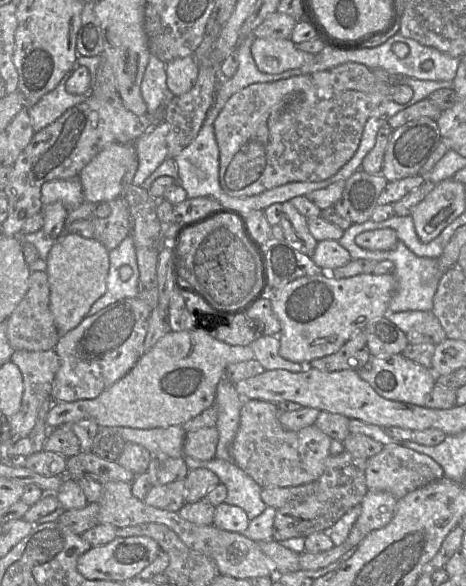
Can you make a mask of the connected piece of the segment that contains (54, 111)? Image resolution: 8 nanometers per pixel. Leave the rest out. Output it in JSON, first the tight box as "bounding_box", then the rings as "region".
{"bounding_box":[27,60,89,133],"region":[[[76,60],[72,68],[63,76],[55,89],[42,96],[36,104],[27,107],[35,133],[53,123],[69,108],[84,102],[89,96],[89,93],[78,95],[70,94],[66,91],[65,84],[78,66]]]}

